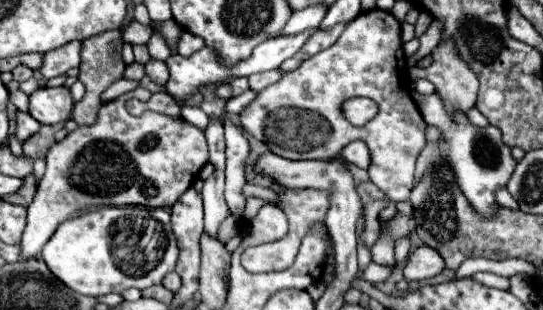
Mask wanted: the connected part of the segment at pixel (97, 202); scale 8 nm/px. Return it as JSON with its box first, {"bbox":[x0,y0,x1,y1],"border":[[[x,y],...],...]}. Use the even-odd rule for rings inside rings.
{"bbox":[22,88,208,258],"border":[[[136,88],[108,104],[102,104],[96,124],[78,126],[46,152],[46,172],[36,190],[34,202],[28,206],[28,226],[22,236],[22,258],[38,258],[56,228],[80,210],[96,206],[170,208],[188,190],[190,182],[196,180],[196,174],[208,162],[204,132],[182,118],[170,118],[152,110],[144,110],[140,116],[132,116],[126,110],[126,102],[132,98],[146,102],[150,92],[146,88]]]}

